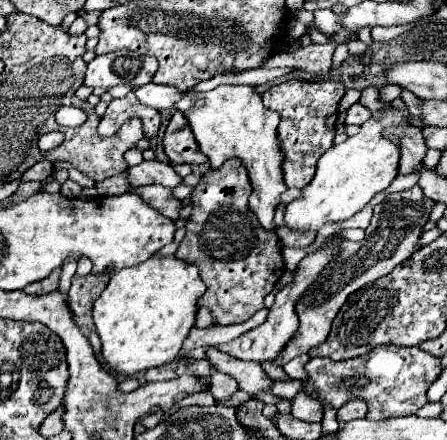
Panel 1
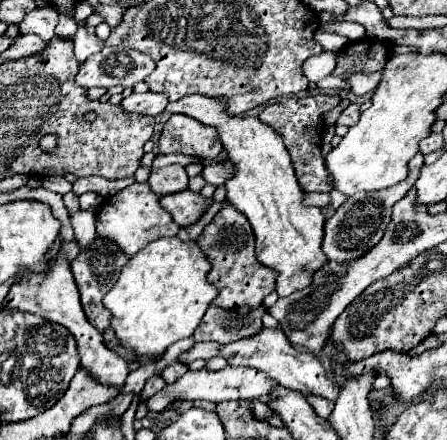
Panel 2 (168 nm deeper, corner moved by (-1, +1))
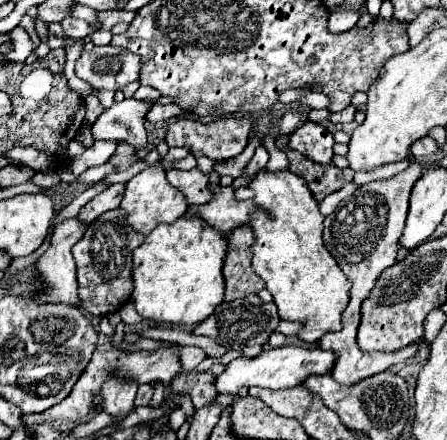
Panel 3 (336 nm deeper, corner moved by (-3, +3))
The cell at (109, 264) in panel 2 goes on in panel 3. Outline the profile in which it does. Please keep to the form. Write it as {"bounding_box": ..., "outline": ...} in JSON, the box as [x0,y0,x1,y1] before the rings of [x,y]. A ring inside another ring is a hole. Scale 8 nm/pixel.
{"bounding_box":[73,207,143,315],"outline":[[[119,207],[111,213],[101,213],[89,227],[87,233],[73,247],[73,257],[77,263],[77,283],[79,299],[85,311],[91,315],[107,315],[123,307],[131,297],[131,255],[143,243],[143,235],[135,233],[127,225],[127,217],[119,213]]]}

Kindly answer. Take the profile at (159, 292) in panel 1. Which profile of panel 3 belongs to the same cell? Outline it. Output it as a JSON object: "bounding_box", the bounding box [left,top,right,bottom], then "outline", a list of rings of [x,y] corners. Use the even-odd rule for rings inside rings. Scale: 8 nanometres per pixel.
{"bounding_box":[133,215,227,325],"outline":[[[199,215],[179,217],[175,223],[155,227],[133,251],[133,301],[139,315],[153,321],[197,325],[223,301],[223,261],[227,237],[207,225]]]}

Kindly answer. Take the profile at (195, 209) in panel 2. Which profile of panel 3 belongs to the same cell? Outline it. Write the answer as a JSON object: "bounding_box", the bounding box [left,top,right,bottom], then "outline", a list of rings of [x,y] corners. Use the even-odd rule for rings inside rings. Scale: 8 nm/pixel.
{"bounding_box":[187,170,259,233],"outline":[[[215,170],[210,173],[209,186],[213,187],[213,191],[215,191],[213,201],[209,201],[207,205],[189,207],[187,213],[189,215],[197,213],[211,227],[221,229],[223,233],[231,233],[233,229],[237,229],[241,225],[251,225],[251,215],[259,207],[253,203],[253,199],[245,199],[245,201],[235,199],[233,187],[219,187],[220,178],[221,176]]]}

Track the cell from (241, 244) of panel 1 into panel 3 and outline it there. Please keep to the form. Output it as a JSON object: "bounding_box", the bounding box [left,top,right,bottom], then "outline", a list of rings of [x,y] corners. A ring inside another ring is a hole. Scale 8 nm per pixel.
{"bounding_box":[223,225,265,301],"outline":[[[243,225],[233,233],[227,233],[227,239],[229,251],[223,265],[225,301],[235,301],[265,289],[261,277],[251,269],[251,245],[255,243],[251,227]]]}

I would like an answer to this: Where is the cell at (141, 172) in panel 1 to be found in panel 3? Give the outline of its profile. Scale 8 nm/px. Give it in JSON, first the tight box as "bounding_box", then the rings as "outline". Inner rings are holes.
{"bounding_box":[167,169,213,205],"outline":[[[199,169],[167,171],[167,181],[187,197],[189,205],[205,205],[213,197],[213,191],[209,187],[209,175]]]}

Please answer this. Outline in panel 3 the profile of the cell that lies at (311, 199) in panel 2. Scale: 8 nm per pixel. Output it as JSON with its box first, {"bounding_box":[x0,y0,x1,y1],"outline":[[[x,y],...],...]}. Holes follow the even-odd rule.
{"bounding_box":[319,181,359,215],"outline":[[[351,181],[351,183],[347,183],[343,189],[339,189],[337,193],[331,193],[331,195],[327,195],[321,203],[319,203],[319,211],[321,211],[321,215],[331,215],[333,211],[335,211],[335,207],[339,205],[339,201],[343,201],[345,197],[349,197],[355,189],[357,189],[359,185],[355,183],[355,181]]]}

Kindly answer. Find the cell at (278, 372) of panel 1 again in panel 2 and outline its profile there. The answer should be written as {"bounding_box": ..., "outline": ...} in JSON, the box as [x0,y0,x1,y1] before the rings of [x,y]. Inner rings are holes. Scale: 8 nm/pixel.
{"bounding_box":[307,395,333,417],"outline":[[[307,395],[307,401],[313,405],[313,409],[321,415],[321,417],[329,417],[329,413],[333,411],[333,401],[329,401],[329,399],[325,399],[325,397],[319,397],[319,395]]]}

